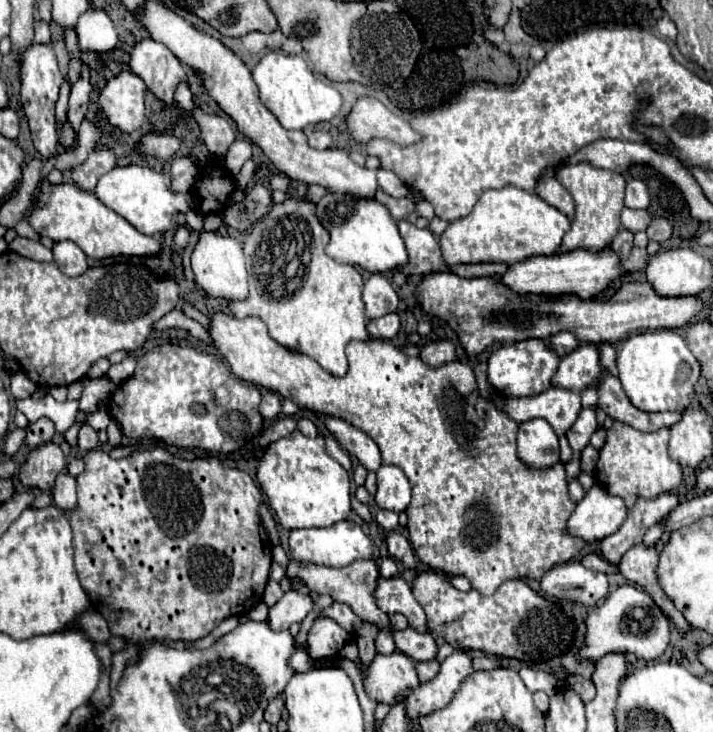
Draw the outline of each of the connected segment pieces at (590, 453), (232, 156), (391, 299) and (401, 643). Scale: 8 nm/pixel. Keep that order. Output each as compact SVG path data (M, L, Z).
M586 446L582 452L582 470L592 474L596 470L596 462L598 462L598 450L594 446Z
M246 138L244 140L236 140L230 146L228 154L226 154L226 170L228 170L228 174L236 176L240 172L240 168L244 166L244 162L250 160L250 158L252 158L252 144L250 144L250 140L246 140Z
M372 274L364 284L362 302L366 306L366 316L376 318L398 308L398 294L384 274Z
M406 628L404 632L394 632L396 648L406 656L414 658L416 662L436 660L438 644L430 632L418 632L414 628Z

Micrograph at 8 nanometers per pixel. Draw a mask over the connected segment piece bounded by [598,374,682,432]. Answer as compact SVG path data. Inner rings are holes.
M608 374L598 388L598 408L602 408L610 418L630 424L636 430L652 432L662 426L672 426L680 420L682 412L656 412L648 414L638 410L622 390L622 384L616 376Z

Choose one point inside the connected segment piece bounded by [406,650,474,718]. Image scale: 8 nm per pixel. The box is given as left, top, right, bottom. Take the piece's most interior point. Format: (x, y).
(436, 693)

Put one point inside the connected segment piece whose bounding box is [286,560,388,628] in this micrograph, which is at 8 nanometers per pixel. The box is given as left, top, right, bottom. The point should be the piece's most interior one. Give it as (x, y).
(352, 584)

